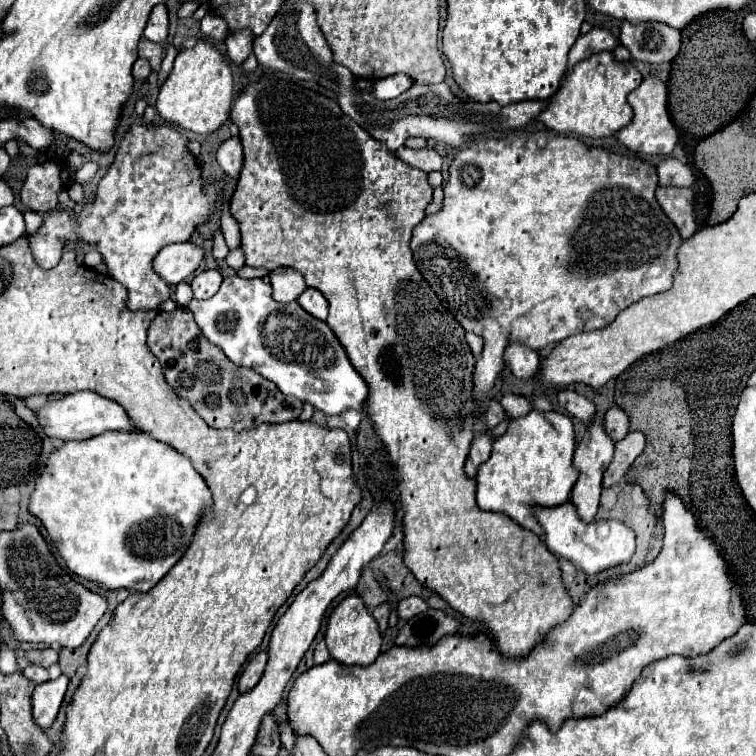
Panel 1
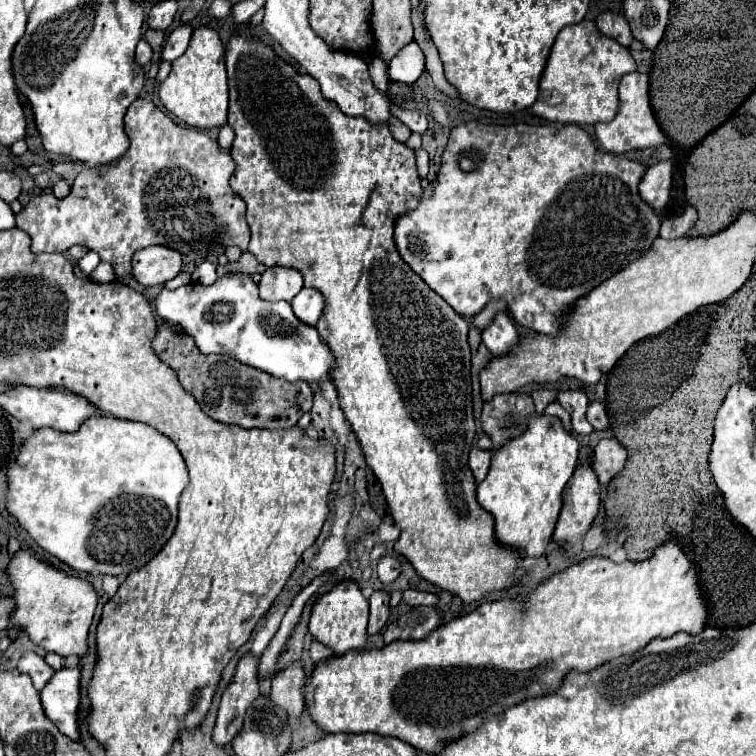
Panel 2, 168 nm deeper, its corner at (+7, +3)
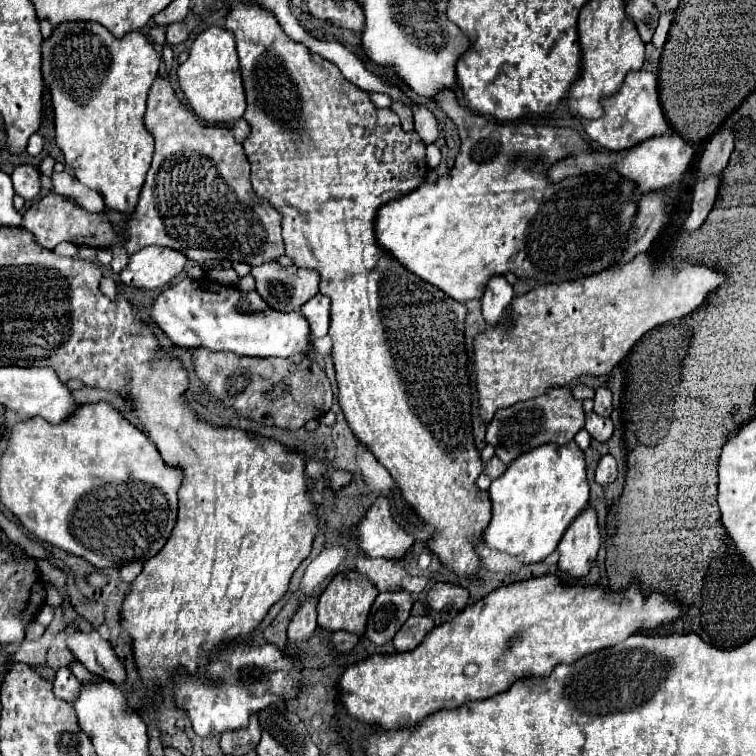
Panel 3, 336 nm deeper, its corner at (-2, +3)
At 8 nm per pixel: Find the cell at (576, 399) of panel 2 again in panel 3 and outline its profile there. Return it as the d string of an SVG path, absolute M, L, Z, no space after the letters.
M584 400L584 414L586 414L586 430L592 438L600 440L600 442L606 442L612 432L614 432L614 424L610 418L604 418L604 416L598 416L594 414L592 410L592 400Z

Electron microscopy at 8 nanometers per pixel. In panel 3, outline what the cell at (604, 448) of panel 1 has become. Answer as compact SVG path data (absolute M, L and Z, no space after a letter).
M588 504L568 526L564 532L558 550L560 570L568 572L570 576L584 576L592 562L596 560L600 548L600 528L598 528L598 514L592 504Z

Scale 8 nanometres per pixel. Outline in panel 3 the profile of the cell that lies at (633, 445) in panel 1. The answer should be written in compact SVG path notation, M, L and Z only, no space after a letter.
M604 454L600 458L600 462L598 462L598 468L596 468L596 482L604 486L604 484L614 482L616 476L618 476L618 464L616 464L614 456L612 454Z

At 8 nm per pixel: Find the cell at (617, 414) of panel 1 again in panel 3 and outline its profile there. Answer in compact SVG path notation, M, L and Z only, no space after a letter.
M598 388L596 396L594 396L594 412L600 416L610 416L610 408L612 408L612 394L608 388Z

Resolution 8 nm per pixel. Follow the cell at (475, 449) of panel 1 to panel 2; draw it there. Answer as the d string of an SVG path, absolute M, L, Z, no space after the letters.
M473 448L471 454L469 454L469 468L473 472L475 482L481 482L487 476L489 466L491 466L491 452L489 450Z

